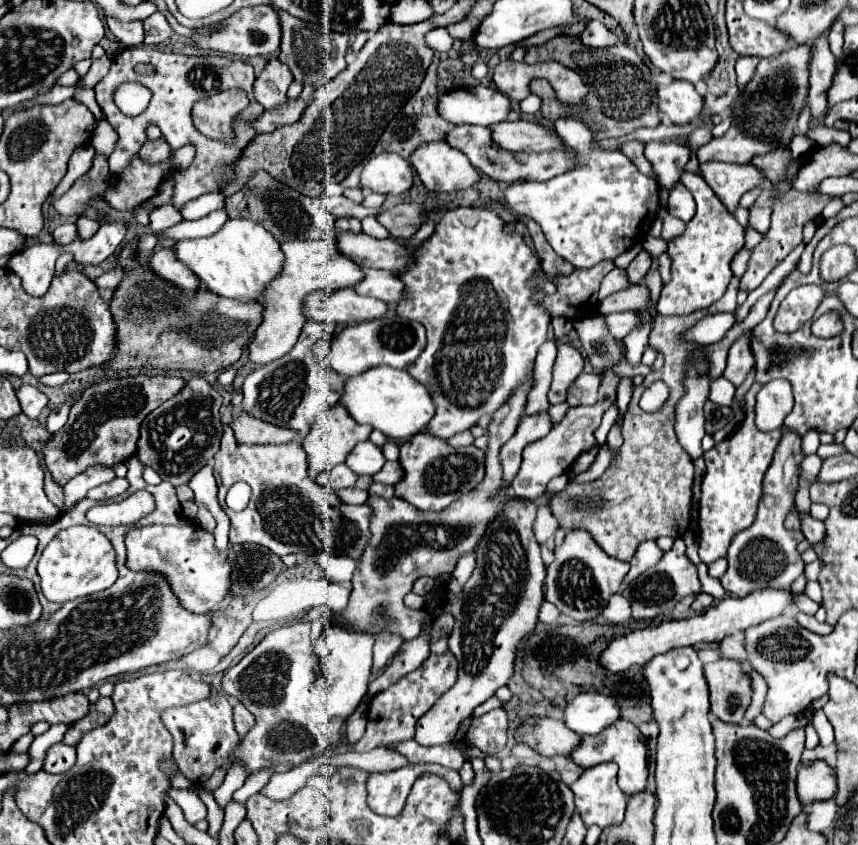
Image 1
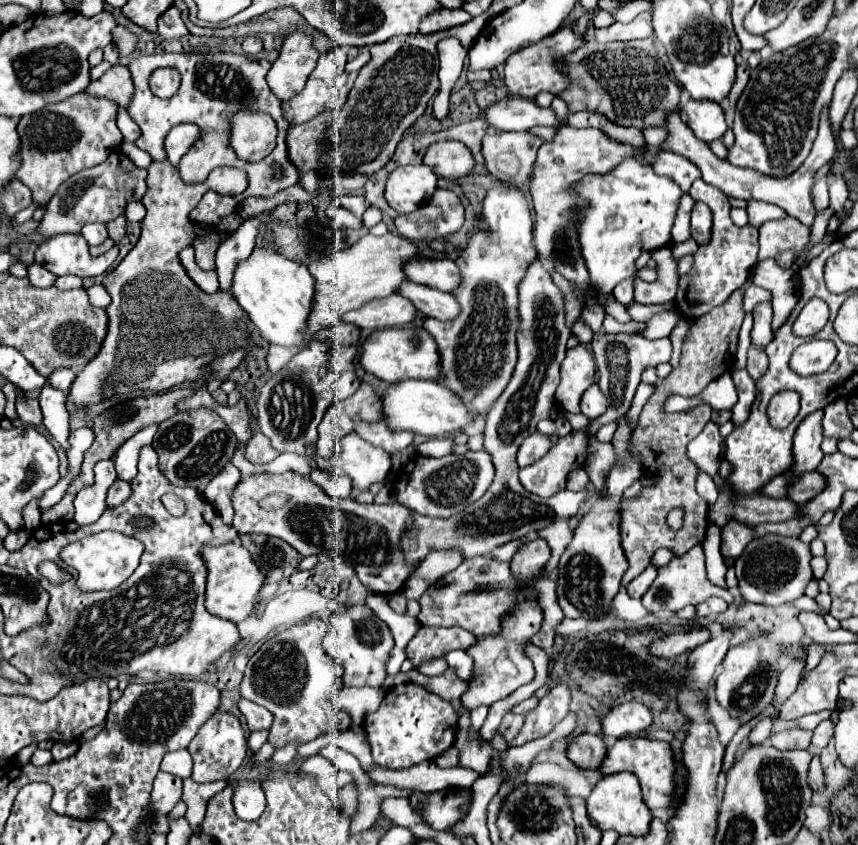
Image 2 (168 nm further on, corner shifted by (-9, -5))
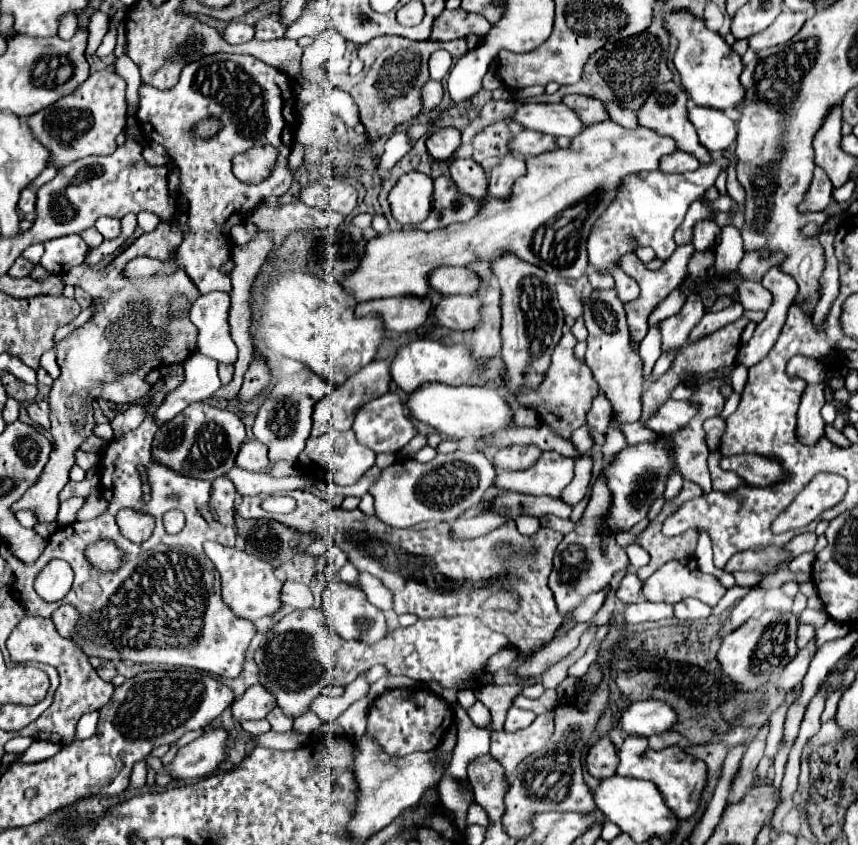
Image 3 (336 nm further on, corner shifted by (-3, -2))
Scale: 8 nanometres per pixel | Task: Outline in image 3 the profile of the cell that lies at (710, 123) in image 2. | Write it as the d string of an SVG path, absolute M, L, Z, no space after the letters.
M695 106L689 110L689 120L697 128L699 142L711 152L719 154L731 148L731 144L737 138L735 122L729 120L723 112L717 112L715 108L701 108Z

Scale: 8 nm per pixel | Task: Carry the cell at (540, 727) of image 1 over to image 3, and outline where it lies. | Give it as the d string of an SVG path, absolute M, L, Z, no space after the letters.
M599 740L589 750L587 770L593 778L605 780L605 778L613 776L615 770L617 770L617 764L619 764L619 756L617 756L617 750L615 750L611 740Z

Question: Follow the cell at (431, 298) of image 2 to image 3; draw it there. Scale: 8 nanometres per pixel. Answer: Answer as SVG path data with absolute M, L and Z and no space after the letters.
M445 296L433 314L441 326L455 332L469 332L481 324L481 300L477 296Z

